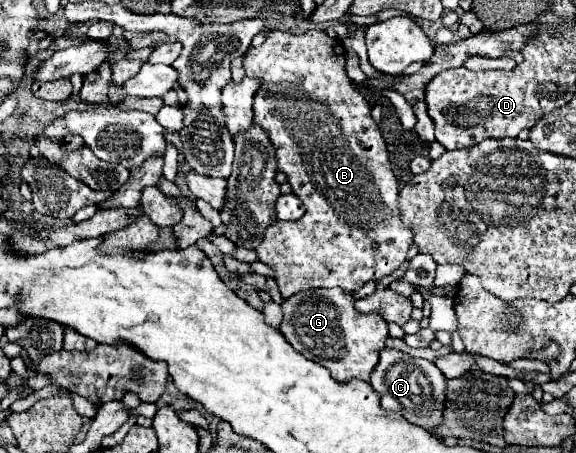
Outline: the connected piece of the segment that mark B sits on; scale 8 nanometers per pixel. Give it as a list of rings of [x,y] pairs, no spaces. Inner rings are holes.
[[[316,29],[306,33],[270,31],[260,47],[250,47],[246,51],[246,75],[264,81],[254,99],[254,121],[268,131],[272,145],[276,145],[278,169],[288,175],[292,191],[306,205],[302,219],[276,221],[266,229],[262,243],[254,249],[258,259],[276,273],[282,297],[308,287],[342,287],[346,291],[358,291],[368,281],[378,281],[396,273],[414,243],[414,231],[400,221],[398,179],[390,167],[384,137],[372,121],[372,105],[352,87],[344,63],[344,47],[332,45],[332,37]],[[308,99],[316,103],[344,103],[346,113],[330,111],[326,105],[308,105]]]

